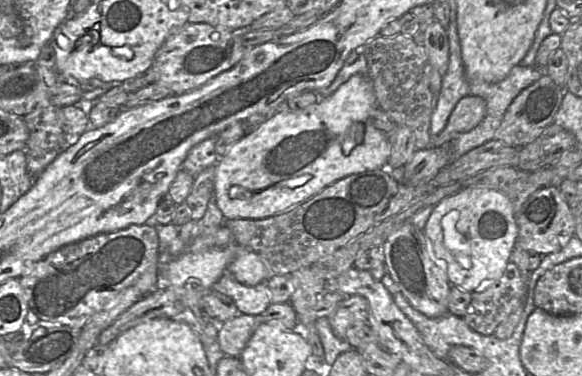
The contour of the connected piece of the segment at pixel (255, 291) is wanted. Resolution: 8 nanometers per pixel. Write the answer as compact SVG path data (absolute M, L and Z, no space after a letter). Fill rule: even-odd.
M228 273L218 279L212 290L230 297L241 314L261 316L271 303L267 282L246 286L237 282Z

